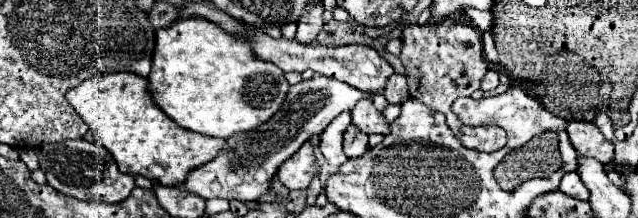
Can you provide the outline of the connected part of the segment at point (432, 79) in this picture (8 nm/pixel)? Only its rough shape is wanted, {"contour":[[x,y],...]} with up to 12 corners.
{"contour":[[453,18],[407,26],[411,98],[453,116],[489,70],[481,32]]}

